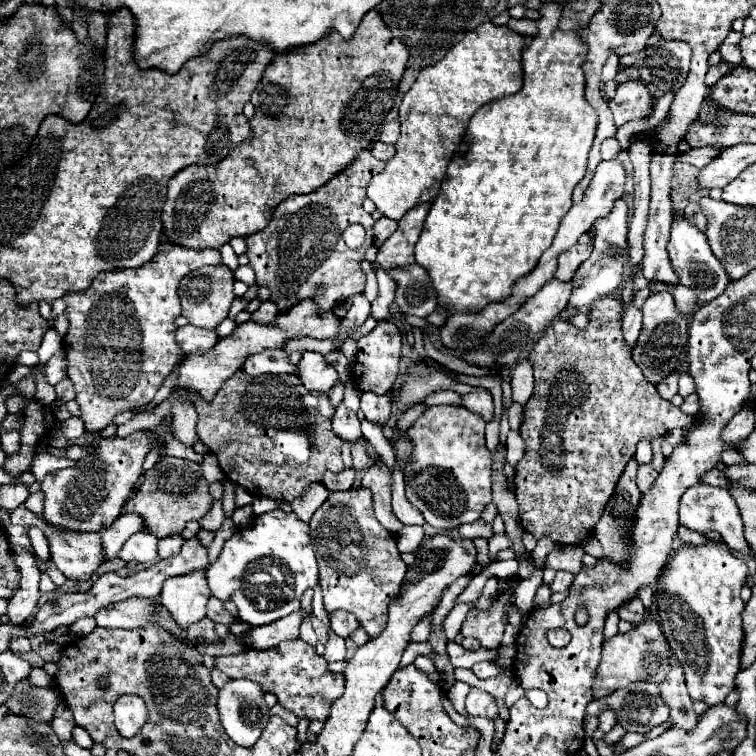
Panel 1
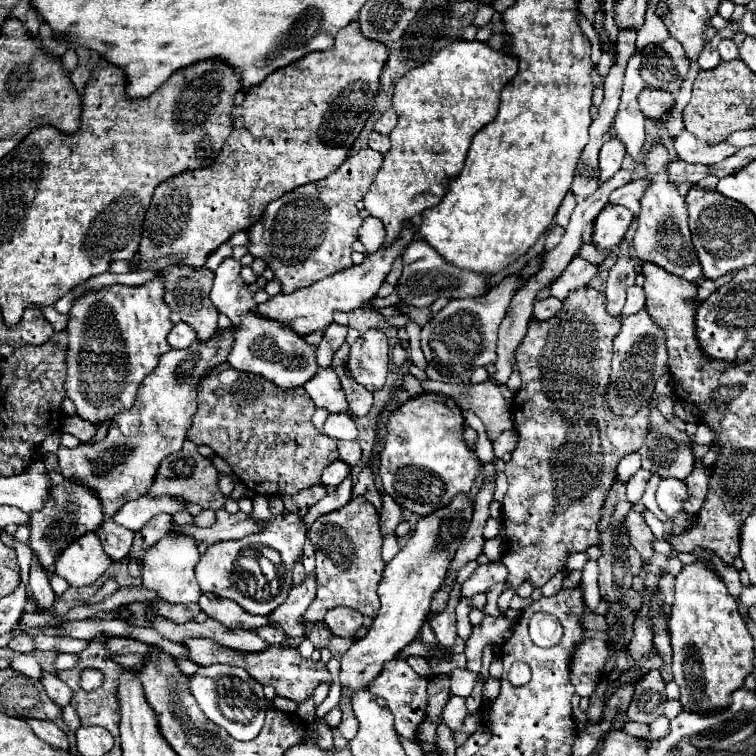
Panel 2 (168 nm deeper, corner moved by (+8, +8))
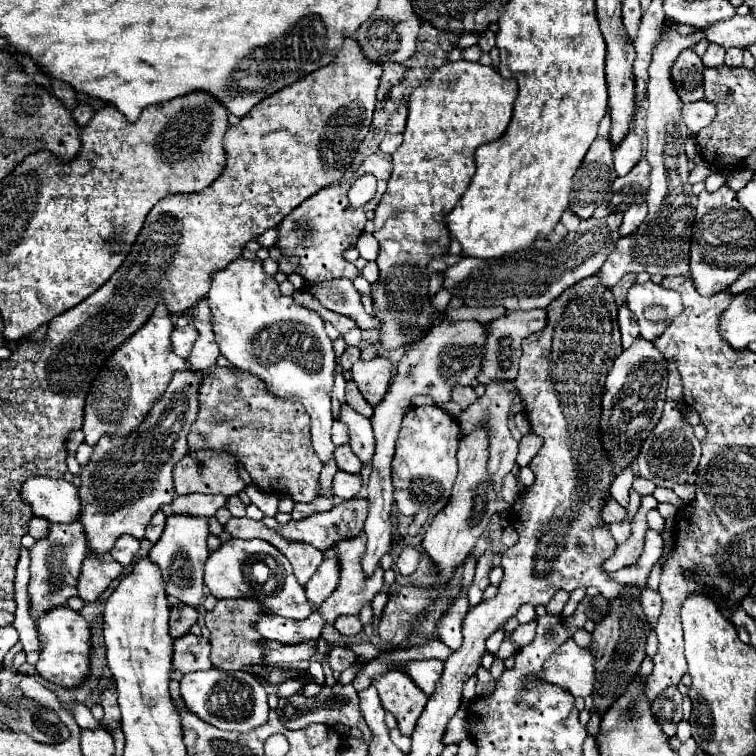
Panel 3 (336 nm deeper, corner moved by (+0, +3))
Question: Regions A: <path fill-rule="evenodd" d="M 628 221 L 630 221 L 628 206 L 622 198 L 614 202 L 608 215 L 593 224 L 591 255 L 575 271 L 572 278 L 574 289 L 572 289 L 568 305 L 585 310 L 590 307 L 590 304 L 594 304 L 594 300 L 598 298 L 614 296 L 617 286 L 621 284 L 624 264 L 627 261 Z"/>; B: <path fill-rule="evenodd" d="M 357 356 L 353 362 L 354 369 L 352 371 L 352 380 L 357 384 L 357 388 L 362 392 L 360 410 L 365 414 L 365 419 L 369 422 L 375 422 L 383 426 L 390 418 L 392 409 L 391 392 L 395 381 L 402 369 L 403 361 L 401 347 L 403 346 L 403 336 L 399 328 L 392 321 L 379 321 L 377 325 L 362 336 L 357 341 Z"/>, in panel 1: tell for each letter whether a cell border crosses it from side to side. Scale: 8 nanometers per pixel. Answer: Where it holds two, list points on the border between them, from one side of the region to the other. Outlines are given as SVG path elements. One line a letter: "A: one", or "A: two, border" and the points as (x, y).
A: one
B: two, border (362, 393), (364, 391), (372, 391), (379, 394), (390, 394)

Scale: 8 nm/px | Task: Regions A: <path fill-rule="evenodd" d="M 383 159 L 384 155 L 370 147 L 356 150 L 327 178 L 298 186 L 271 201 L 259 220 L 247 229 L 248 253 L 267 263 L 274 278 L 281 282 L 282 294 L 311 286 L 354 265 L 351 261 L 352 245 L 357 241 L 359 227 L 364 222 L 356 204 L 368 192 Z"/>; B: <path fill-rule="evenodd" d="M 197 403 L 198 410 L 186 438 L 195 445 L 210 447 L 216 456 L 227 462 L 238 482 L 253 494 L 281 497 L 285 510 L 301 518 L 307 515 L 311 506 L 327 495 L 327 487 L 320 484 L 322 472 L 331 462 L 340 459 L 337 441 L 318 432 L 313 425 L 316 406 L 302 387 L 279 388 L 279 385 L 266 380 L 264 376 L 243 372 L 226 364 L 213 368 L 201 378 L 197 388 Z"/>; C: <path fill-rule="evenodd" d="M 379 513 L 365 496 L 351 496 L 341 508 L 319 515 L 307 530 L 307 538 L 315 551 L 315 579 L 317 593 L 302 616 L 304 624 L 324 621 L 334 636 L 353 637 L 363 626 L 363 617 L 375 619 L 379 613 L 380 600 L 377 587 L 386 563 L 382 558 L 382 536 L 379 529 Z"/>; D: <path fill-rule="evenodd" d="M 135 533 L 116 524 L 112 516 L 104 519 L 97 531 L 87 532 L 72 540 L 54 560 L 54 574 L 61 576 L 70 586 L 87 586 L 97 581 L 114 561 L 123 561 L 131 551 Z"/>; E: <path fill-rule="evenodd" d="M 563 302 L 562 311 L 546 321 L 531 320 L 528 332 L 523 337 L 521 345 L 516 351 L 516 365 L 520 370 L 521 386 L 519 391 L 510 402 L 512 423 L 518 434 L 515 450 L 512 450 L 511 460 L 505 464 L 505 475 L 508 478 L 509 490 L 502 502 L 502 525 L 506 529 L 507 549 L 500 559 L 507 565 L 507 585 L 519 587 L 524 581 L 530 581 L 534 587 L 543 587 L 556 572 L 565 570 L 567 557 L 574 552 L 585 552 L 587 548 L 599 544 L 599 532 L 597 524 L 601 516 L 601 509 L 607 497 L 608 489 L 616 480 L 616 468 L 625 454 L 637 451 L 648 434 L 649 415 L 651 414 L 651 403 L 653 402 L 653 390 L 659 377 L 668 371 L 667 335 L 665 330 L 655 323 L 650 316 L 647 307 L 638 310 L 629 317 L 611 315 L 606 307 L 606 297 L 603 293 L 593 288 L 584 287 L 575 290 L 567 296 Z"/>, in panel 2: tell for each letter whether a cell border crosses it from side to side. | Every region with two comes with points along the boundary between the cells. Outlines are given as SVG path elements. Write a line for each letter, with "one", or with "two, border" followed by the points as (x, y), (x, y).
A: one
B: two, border (319, 483), (315, 483), (294, 494), (286, 494), (281, 497)
C: two, border (363, 616), (353, 607), (339, 605), (331, 607), (324, 614), (324, 620)
D: two, border (96, 531), (95, 533), (100, 540), (102, 549), (112, 562)
E: two, border (623, 318), (612, 342), (607, 405), (619, 415), (633, 415), (646, 400), (651, 399)

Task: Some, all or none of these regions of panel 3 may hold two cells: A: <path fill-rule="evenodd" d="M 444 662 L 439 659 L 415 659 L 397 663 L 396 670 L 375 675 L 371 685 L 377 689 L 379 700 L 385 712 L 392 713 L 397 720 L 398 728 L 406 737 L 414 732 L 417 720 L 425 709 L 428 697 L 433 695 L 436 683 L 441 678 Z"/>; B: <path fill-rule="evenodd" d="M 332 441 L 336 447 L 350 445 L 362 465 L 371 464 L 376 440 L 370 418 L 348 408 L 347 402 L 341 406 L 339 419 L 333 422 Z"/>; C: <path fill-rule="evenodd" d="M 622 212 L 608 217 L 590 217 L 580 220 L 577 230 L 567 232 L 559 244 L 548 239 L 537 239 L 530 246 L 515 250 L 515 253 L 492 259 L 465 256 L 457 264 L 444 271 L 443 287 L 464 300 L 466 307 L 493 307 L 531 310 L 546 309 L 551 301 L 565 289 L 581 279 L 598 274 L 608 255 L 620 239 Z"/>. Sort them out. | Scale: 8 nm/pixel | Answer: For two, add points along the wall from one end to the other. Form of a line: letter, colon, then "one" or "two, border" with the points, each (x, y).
A: two, border (395, 670), (400, 670), (406, 674), (428, 696)
B: two, border (338, 419), (348, 429), (348, 444)
C: one

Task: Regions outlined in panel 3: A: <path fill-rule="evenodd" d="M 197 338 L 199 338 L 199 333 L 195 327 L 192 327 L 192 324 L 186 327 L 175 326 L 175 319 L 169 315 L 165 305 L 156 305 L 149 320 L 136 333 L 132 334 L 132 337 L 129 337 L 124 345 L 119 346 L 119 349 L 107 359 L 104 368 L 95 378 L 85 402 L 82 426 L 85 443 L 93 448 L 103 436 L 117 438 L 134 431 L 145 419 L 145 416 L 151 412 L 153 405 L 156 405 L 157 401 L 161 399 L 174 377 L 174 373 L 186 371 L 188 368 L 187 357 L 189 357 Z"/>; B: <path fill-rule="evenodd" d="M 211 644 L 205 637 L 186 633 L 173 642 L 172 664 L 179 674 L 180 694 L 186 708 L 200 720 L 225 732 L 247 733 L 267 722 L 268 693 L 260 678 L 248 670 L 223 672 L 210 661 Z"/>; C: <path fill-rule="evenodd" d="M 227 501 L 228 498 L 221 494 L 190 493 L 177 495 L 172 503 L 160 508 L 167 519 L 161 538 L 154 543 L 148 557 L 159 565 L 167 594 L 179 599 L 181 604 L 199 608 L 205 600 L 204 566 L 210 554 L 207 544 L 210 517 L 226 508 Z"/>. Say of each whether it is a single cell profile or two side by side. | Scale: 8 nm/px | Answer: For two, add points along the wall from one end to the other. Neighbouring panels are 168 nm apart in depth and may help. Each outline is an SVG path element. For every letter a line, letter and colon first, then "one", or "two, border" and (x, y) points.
A: two, border (174, 325), (169, 336), (170, 349), (186, 360)
B: two, border (212, 668), (195, 670), (180, 675)
C: two, border (166, 514), (182, 511), (209, 518)

